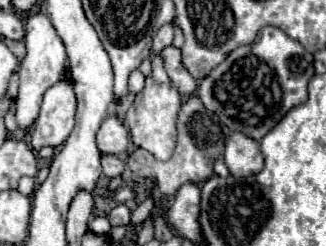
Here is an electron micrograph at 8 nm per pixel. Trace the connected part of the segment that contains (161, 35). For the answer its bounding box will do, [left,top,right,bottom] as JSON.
[152,24,174,52]

